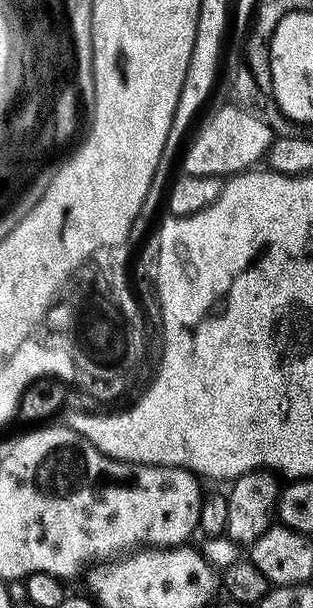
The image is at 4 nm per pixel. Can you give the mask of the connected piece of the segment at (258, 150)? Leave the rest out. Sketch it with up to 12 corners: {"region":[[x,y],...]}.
{"region":[[224,103],[201,123],[183,172],[224,179],[263,162],[274,132]]}

